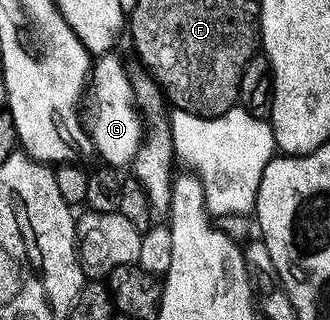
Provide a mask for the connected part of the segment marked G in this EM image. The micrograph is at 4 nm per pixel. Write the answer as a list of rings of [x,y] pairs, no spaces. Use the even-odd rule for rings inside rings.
[[[115,55],[99,56],[93,62],[88,78],[88,104],[84,109],[84,124],[94,145],[94,152],[110,167],[129,166],[144,140],[144,118],[134,104],[131,74]],[[90,101],[90,106],[89,105]]]

